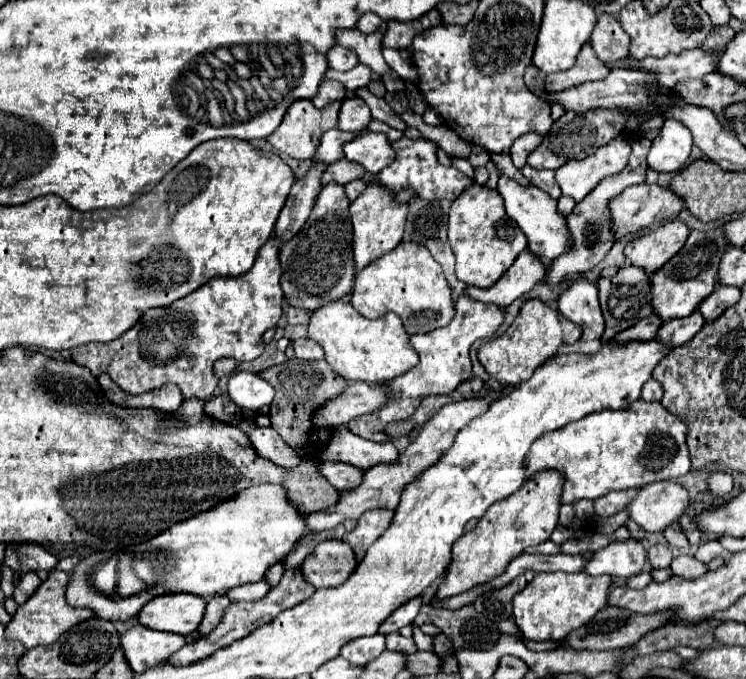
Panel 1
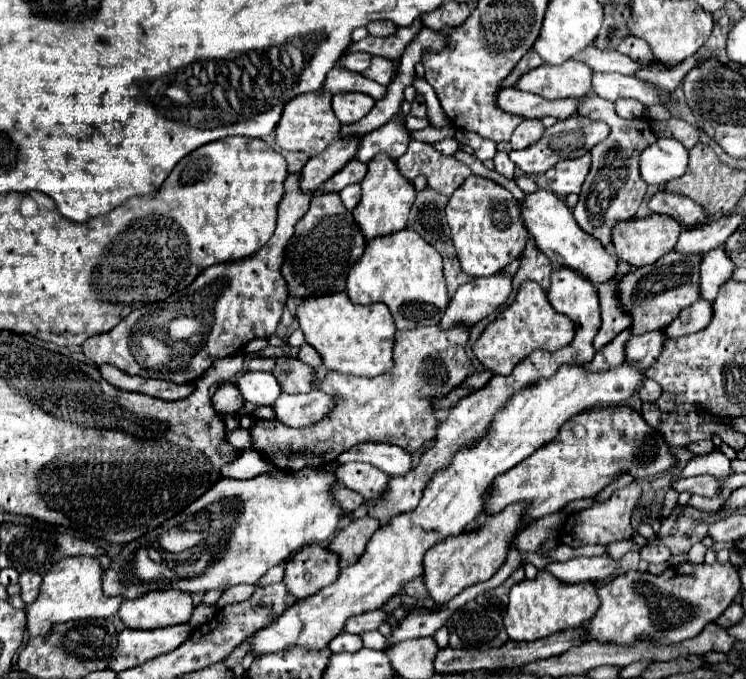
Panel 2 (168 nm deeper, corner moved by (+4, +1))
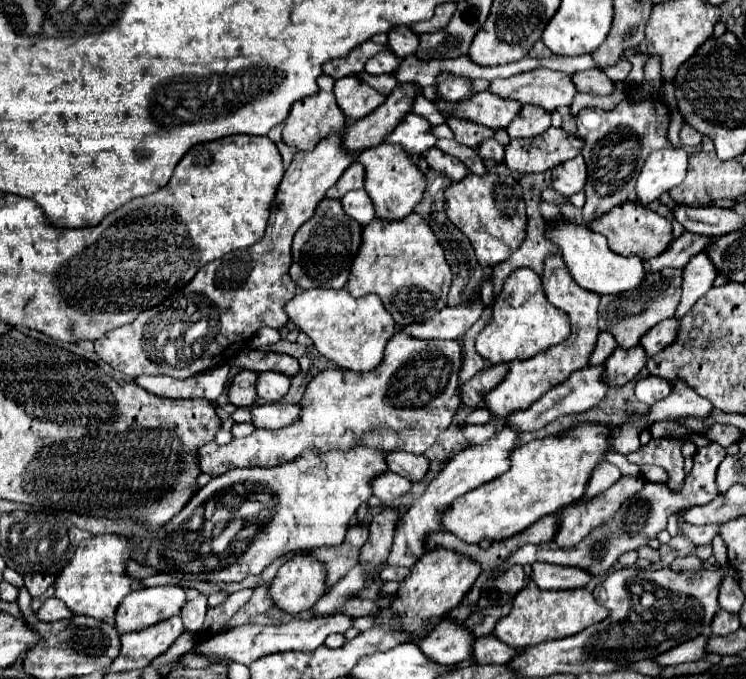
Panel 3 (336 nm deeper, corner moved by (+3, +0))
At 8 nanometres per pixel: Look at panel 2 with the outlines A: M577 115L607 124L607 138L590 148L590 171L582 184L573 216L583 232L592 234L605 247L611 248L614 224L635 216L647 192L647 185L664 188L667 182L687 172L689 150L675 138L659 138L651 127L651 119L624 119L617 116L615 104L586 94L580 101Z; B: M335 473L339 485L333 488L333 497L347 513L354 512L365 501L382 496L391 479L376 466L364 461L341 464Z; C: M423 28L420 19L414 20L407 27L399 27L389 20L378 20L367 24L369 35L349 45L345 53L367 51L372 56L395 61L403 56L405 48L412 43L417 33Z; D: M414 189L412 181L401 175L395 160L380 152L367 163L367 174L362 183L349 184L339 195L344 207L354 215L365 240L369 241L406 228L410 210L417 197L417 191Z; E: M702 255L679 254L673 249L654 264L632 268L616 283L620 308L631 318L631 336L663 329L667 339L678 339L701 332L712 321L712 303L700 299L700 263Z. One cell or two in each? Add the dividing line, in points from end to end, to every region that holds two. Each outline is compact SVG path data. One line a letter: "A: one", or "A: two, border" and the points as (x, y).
A: two, border (656, 138), (638, 156), (639, 175), (647, 184)
B: two, border (339, 485), (357, 491), (365, 500)
C: two, border (398, 26), (391, 35), (369, 35)
D: two, border (361, 183), (360, 199), (352, 212)
E: two, border (699, 299), (686, 306), (662, 328)

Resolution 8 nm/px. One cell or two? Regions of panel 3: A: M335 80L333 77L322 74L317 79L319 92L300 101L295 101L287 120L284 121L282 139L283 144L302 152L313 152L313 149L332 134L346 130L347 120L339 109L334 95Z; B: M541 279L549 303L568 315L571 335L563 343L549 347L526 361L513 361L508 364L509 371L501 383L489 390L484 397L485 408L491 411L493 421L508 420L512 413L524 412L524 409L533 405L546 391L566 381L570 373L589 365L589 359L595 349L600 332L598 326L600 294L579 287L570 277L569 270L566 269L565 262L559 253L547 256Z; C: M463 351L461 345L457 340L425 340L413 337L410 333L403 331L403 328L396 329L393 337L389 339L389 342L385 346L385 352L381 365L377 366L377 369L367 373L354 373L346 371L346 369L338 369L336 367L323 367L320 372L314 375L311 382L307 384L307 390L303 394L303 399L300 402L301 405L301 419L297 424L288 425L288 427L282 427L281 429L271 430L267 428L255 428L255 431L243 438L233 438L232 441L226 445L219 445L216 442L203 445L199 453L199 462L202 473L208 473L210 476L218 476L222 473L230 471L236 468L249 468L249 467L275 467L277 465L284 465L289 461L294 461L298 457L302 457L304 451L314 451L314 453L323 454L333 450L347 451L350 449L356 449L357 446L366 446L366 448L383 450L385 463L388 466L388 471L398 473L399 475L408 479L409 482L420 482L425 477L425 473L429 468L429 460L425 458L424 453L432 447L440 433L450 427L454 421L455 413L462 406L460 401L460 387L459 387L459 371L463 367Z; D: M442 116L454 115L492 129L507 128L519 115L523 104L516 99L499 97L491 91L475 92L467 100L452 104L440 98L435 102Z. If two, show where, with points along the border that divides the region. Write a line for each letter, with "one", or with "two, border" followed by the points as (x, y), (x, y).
A: one
B: one
C: two, border (384, 452), (401, 449), (423, 455)
D: one

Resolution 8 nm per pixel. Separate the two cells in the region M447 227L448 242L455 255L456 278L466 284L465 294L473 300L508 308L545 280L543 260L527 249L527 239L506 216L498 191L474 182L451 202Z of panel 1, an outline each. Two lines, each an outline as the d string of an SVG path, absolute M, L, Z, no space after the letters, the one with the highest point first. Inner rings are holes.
M477 182L451 202L447 227L448 242L455 255L456 278L466 286L491 288L527 248L524 233L506 216L500 193Z
M525 249L518 254L514 264L500 277L495 285L488 289L467 286L465 294L484 304L496 304L499 308L508 308L513 301L525 296L545 280L546 269L543 260L535 253Z

